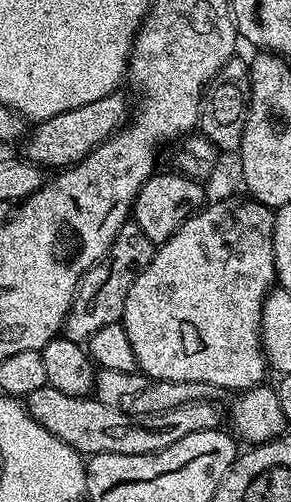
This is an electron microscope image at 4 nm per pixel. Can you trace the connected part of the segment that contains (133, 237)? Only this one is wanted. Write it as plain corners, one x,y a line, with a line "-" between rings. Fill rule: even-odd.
134,219
123,222
122,227
115,233
115,241
108,249
107,256
103,258
98,268
84,276
79,282
79,288
75,290
71,311
67,314
65,322
67,339
86,342
87,338
101,331
101,327
114,325
122,318
129,287
133,287
137,275
153,259
156,248
149,235
141,231
141,227

